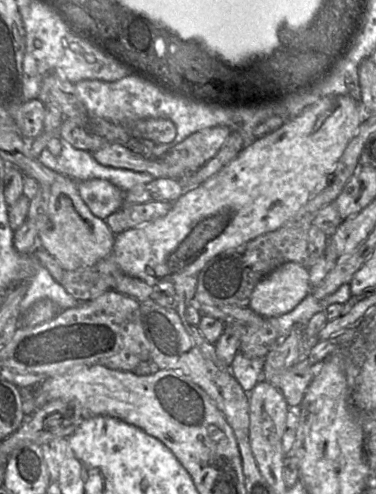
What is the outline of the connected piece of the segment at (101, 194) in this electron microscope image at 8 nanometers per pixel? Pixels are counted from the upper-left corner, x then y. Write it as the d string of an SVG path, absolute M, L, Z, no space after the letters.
M89 179L78 182L78 190L90 211L102 220L123 207L124 191L108 180Z

